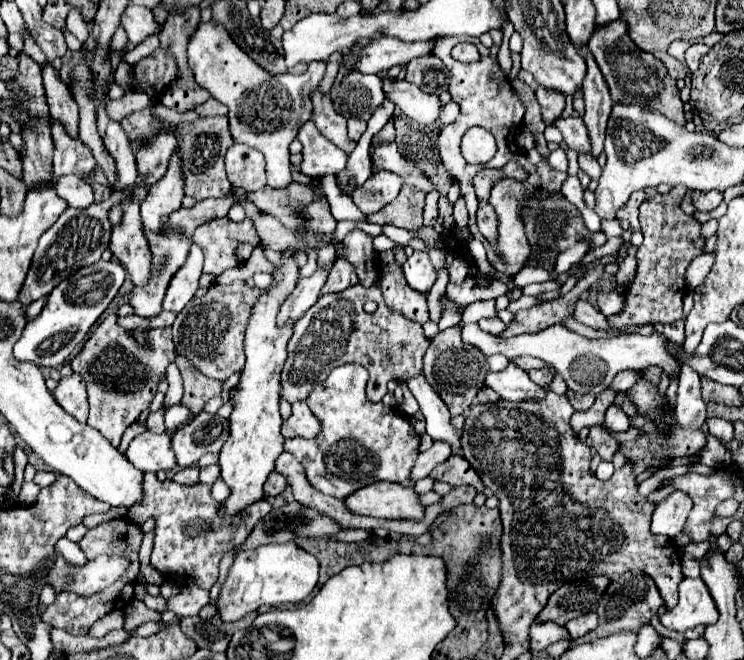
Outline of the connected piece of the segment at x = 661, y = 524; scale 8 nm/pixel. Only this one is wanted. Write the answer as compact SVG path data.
M686 492L668 494L654 510L652 532L674 538L686 524L686 518L692 510L692 498Z

